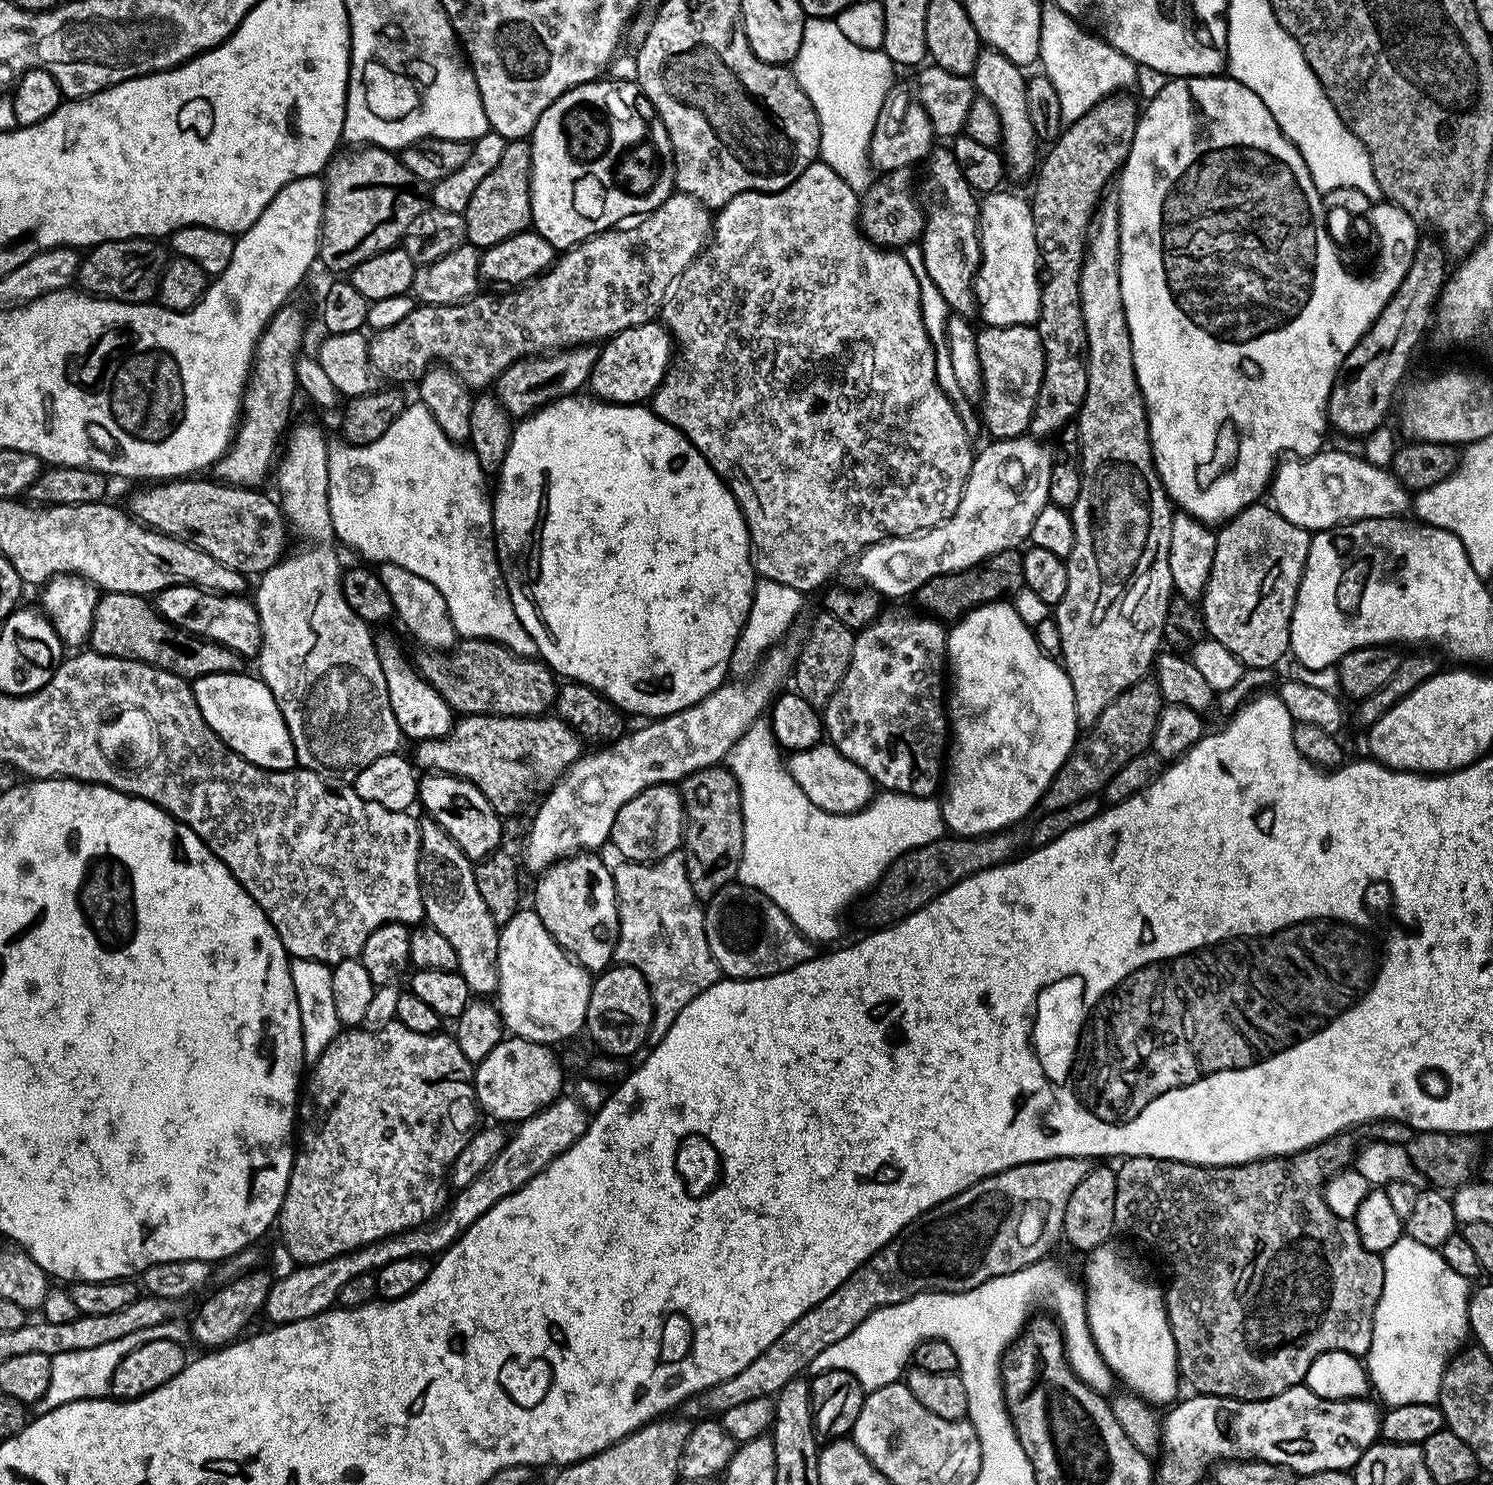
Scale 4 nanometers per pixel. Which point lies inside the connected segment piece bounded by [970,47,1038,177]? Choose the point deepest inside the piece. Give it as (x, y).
(1003, 83)

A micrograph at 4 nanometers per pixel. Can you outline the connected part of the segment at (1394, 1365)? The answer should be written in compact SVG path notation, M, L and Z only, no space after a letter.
M1407 1234L1401 1235L1398 1242L1394 1242L1394 1246L1390 1246L1390 1250L1386 1250L1382 1254L1382 1259L1384 1261L1384 1281L1382 1282L1382 1294L1378 1298L1378 1306L1374 1310L1374 1326L1372 1327L1372 1350L1368 1353L1366 1357L1366 1371L1368 1373L1368 1378L1371 1387L1374 1392L1377 1392L1382 1399L1385 1400L1385 1405L1397 1408L1398 1406L1406 1406L1407 1404L1436 1404L1440 1399L1440 1387L1442 1386L1442 1378L1444 1377L1444 1369L1448 1367L1449 1360L1456 1355L1457 1352L1461 1351L1464 1339L1469 1339L1470 1329L1468 1326L1468 1297L1470 1295L1470 1281L1466 1278L1462 1278L1462 1274L1457 1274L1456 1271L1450 1270L1450 1266L1446 1266L1446 1258L1442 1258L1442 1254L1439 1250L1431 1248L1430 1246L1422 1246L1422 1242L1413 1242L1412 1239L1407 1236Z

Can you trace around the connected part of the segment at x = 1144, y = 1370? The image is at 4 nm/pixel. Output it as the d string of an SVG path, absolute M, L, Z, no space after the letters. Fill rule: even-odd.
M1106 1243L1086 1256L1088 1265L1084 1268L1083 1283L1086 1285L1090 1334L1102 1358L1108 1363L1113 1377L1119 1383L1121 1380L1128 1387L1125 1389L1129 1393L1140 1396L1153 1406L1171 1405L1177 1399L1176 1391L1182 1388L1182 1377L1180 1367L1176 1364L1174 1334L1168 1321L1168 1312L1164 1309L1165 1289L1161 1285L1159 1288L1158 1285L1136 1276L1135 1266L1118 1249L1112 1247L1111 1243Z

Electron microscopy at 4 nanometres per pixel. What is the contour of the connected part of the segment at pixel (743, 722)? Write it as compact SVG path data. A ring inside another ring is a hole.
M780 646L769 651L762 667L751 678L736 678L736 681L733 679L731 682L725 682L702 702L681 712L653 719L645 723L648 724L645 728L636 728L633 732L631 729L620 739L597 747L592 750L596 752L590 753L589 756L588 753L581 755L579 760L575 760L565 770L563 776L547 789L548 797L541 802L540 809L537 810L536 817L528 828L528 837L524 840L523 867L525 864L533 874L539 874L556 861L563 860L564 857L581 850L600 850L596 848L609 843L614 818L618 818L618 810L622 810L622 806L626 806L630 798L642 794L642 790L655 784L675 785L698 770L727 761L728 751L736 745L738 738L742 738L742 734L746 734L748 729L757 723L756 715L759 714L760 707L764 703L767 705L773 699L774 693L781 687L779 684L787 676L789 679L793 675L794 652L793 649L791 652L790 649L784 647Z

